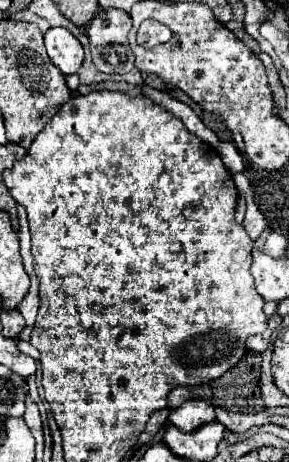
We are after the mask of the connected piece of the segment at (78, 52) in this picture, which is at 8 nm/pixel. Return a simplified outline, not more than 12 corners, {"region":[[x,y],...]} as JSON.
{"region":[[64,27],[44,33],[50,61],[64,73],[78,73],[84,49]]}

